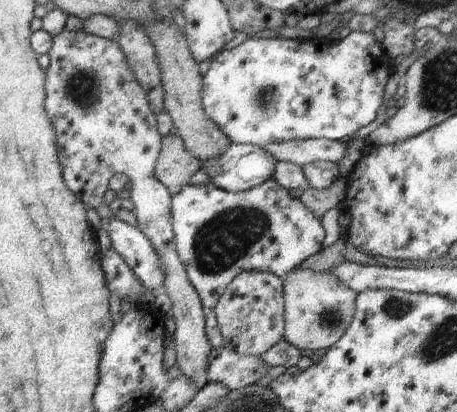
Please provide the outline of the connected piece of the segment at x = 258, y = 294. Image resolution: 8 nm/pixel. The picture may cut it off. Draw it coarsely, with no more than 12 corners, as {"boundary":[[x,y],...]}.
{"boundary":[[241,272],[212,309],[223,344],[260,356],[283,338],[282,278]]}

